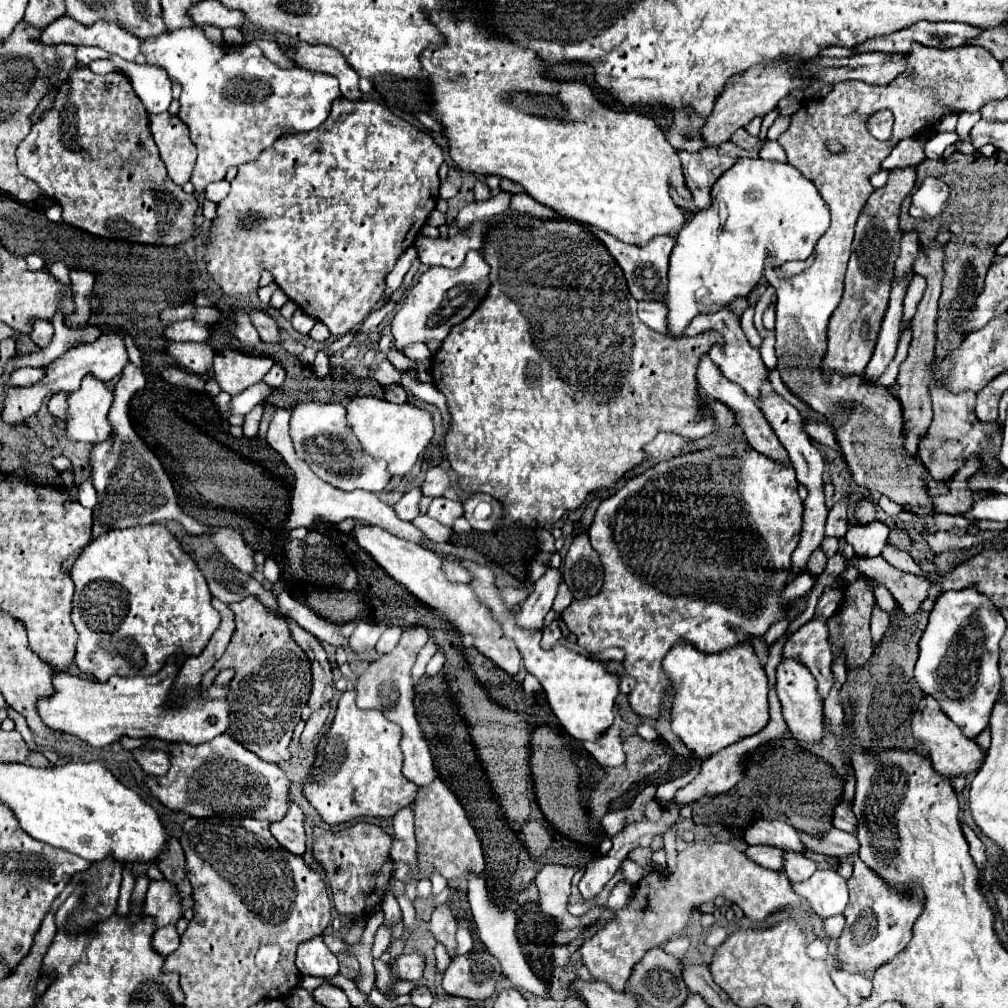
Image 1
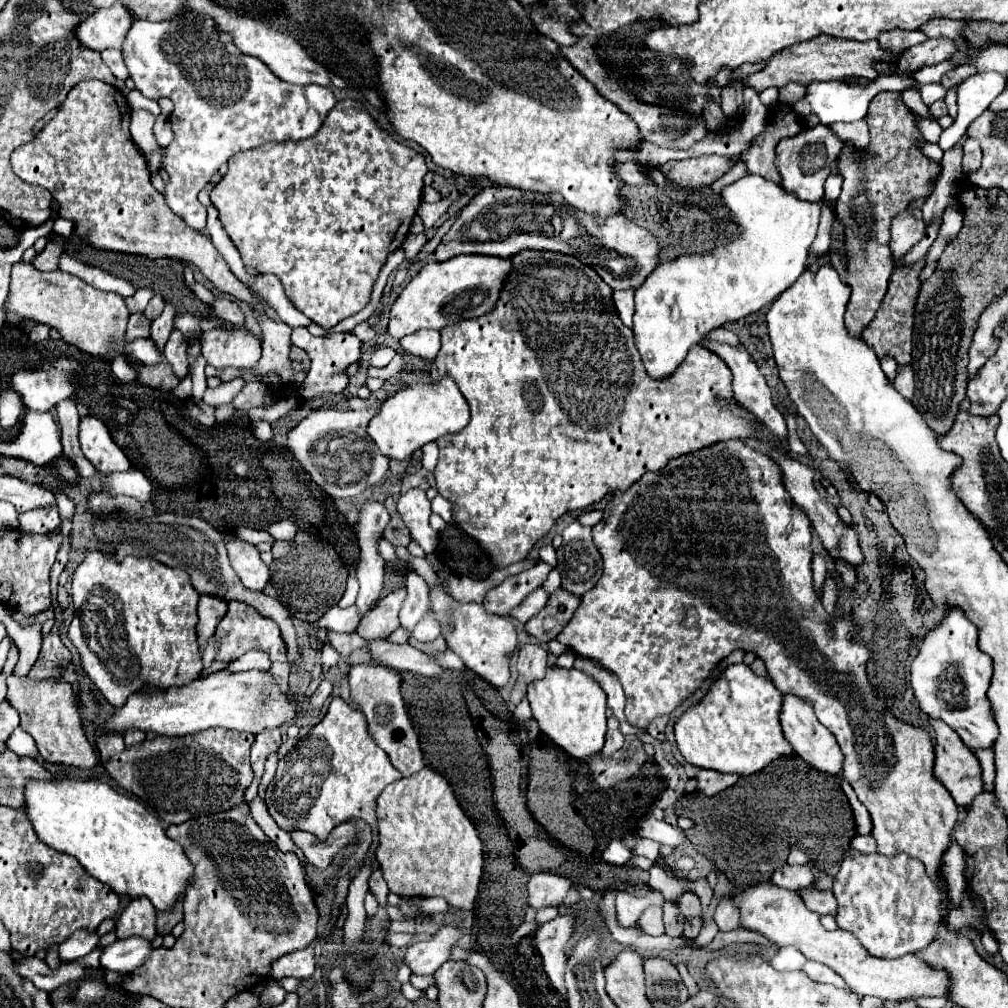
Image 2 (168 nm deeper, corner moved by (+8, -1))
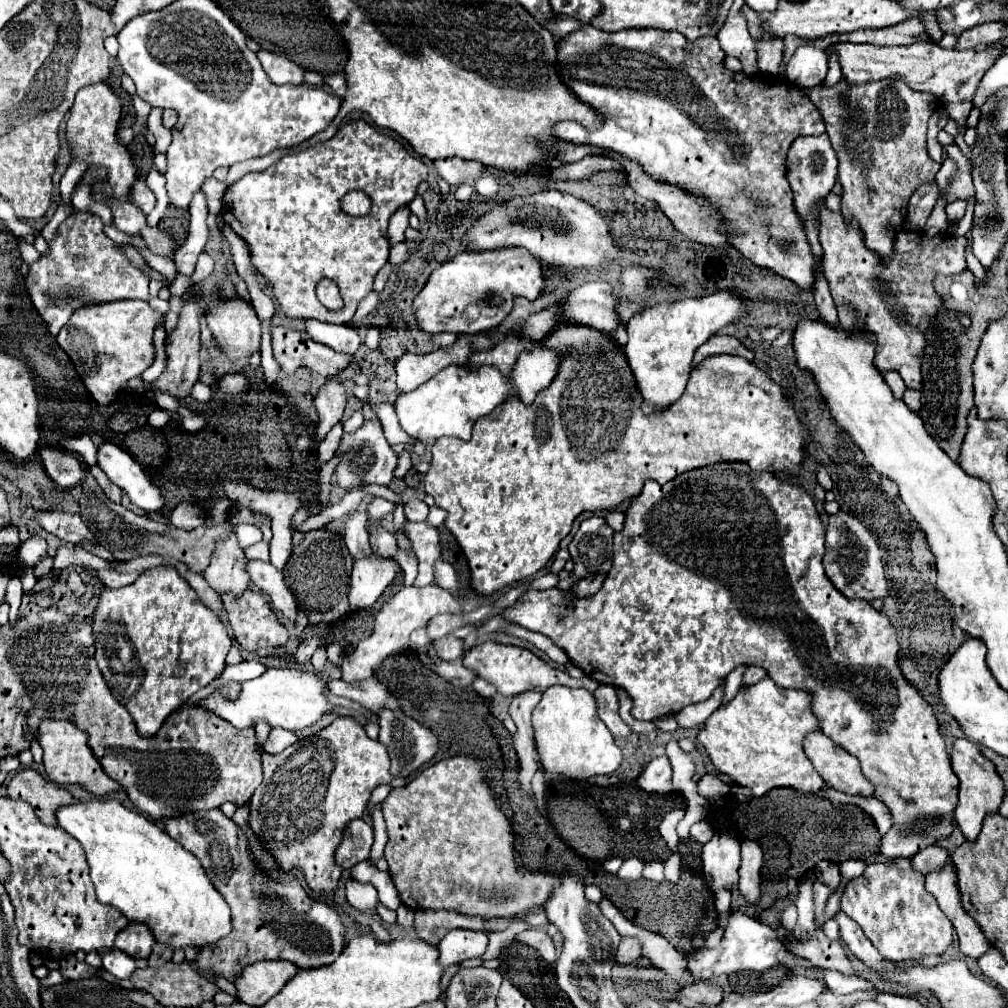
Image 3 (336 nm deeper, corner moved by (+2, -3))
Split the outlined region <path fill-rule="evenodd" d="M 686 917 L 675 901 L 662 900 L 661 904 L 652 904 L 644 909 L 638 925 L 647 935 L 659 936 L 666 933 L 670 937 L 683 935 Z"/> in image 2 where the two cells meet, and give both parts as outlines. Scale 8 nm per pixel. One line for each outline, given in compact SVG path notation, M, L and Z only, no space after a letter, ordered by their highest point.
M662 900L664 932L670 937L679 937L683 935L685 929L686 917L680 911L675 901Z
M652 904L641 913L638 925L647 935L659 936L664 933L663 922L663 909L661 904Z

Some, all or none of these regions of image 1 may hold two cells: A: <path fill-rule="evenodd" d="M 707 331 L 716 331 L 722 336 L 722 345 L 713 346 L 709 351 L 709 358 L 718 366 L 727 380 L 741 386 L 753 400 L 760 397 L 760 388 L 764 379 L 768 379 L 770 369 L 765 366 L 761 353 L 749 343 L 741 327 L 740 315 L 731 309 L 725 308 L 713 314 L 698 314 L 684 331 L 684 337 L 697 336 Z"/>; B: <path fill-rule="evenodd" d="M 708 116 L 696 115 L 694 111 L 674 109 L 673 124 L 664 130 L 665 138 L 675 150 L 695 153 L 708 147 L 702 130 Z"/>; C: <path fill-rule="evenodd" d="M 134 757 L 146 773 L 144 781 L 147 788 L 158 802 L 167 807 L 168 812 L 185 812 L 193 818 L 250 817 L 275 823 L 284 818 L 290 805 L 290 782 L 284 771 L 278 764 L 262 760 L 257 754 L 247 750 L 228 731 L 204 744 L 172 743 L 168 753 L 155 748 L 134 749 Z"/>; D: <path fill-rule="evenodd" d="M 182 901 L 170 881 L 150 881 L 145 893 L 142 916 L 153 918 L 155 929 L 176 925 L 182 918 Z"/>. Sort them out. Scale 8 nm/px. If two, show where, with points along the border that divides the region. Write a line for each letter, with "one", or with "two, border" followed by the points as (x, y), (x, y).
A: one
B: one
C: two, border (168, 752), (169, 766), (166, 771), (161, 775), (146, 775)
D: one

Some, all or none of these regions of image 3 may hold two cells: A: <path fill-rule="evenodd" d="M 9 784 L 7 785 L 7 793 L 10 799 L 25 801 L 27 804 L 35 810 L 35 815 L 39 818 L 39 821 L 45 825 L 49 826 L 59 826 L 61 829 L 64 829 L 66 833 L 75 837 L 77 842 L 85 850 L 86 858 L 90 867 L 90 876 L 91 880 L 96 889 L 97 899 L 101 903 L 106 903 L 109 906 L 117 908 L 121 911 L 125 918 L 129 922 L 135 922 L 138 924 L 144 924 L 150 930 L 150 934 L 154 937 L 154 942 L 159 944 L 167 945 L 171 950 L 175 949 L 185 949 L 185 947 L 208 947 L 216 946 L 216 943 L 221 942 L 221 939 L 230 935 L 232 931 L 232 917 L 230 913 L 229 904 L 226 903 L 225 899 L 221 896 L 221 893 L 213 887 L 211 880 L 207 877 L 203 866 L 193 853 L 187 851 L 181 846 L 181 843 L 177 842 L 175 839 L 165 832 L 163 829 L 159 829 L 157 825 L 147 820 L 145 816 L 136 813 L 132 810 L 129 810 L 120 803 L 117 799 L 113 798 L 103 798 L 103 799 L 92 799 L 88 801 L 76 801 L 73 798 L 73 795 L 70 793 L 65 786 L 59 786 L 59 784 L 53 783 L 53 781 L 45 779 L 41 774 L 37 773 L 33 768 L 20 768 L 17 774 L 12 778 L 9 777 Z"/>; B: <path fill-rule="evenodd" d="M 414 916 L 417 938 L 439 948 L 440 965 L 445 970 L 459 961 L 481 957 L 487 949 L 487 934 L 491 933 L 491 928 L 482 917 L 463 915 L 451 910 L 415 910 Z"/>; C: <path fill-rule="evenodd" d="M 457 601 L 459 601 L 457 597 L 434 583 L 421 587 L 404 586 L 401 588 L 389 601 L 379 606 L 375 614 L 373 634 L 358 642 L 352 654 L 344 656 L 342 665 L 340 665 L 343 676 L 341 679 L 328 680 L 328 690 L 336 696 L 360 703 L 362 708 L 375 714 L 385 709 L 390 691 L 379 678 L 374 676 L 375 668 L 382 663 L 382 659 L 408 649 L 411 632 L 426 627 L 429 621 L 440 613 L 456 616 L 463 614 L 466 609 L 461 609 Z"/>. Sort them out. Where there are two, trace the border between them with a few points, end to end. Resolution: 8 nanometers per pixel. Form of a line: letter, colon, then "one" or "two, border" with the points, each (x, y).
A: two, border (76, 801), (62, 806), (56, 812), (58, 825)
B: two, border (486, 934), (478, 930), (453, 928), (435, 945)
C: two, border (373, 676), (353, 681), (341, 679)

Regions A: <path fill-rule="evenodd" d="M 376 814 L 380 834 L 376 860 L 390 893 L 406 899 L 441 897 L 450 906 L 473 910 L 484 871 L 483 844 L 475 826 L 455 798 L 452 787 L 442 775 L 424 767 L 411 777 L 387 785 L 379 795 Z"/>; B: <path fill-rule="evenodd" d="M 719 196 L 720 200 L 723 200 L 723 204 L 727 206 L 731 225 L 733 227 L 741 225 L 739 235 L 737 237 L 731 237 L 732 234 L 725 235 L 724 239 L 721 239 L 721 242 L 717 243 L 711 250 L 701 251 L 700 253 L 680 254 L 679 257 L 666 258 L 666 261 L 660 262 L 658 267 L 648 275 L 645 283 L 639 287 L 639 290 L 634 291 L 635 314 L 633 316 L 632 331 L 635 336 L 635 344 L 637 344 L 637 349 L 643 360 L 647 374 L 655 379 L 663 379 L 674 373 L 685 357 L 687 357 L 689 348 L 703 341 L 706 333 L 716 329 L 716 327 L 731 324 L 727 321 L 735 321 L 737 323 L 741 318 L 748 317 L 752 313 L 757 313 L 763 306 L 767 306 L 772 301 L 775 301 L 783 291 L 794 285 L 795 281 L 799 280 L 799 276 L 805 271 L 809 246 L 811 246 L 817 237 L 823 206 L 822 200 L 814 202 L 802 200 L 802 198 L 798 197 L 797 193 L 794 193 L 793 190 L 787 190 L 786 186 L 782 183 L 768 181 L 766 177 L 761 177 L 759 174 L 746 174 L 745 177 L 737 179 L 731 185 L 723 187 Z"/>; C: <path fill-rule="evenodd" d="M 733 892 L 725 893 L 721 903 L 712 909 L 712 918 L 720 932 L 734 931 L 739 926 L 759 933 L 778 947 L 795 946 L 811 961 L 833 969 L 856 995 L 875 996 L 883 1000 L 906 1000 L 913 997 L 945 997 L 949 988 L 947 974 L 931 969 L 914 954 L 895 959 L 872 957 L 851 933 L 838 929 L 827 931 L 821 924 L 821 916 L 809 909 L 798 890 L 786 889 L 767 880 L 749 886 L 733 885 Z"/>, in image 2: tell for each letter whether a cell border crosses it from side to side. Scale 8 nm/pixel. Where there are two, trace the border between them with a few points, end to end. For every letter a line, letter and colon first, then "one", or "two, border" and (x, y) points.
A: one
B: one
C: two, border (729, 893), (728, 895), (737, 910), (740, 925)

